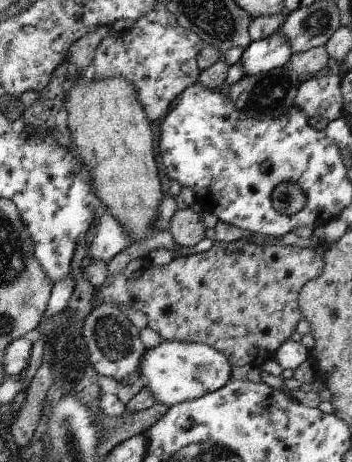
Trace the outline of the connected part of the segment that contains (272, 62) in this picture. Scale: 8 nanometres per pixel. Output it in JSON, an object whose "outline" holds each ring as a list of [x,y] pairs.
{"outline":[[[275,32],[267,39],[252,41],[241,56],[241,67],[244,76],[260,77],[276,67],[288,65],[289,58],[293,55],[288,38],[282,33]]]}

